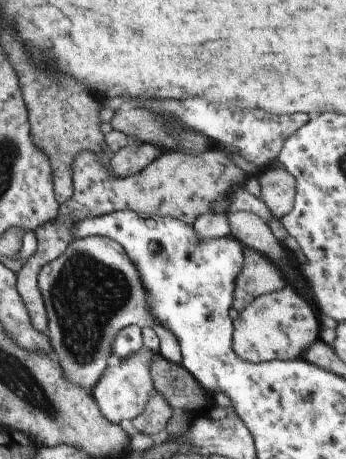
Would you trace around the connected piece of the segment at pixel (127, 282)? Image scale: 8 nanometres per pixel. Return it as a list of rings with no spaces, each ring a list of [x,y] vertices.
[[[89,236],[71,241],[71,245],[61,257],[57,257],[39,271],[38,285],[48,315],[46,334],[53,347],[52,355],[61,365],[63,377],[71,381],[71,385],[77,385],[79,389],[90,393],[112,362],[111,351],[115,335],[131,324],[137,324],[141,328],[156,328],[158,325],[147,305],[147,293],[143,289],[143,281],[139,277],[135,261],[131,261],[123,245],[109,236]]]

